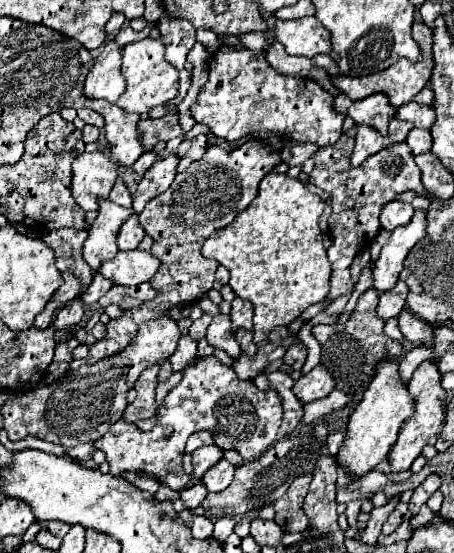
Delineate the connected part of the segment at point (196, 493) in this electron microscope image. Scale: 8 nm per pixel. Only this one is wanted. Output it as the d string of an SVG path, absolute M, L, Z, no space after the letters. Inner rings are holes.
M194 484L194 486L184 488L184 490L180 492L180 500L182 500L184 508L196 510L196 508L200 506L200 502L206 498L206 494L208 494L208 492L206 492L204 484Z

